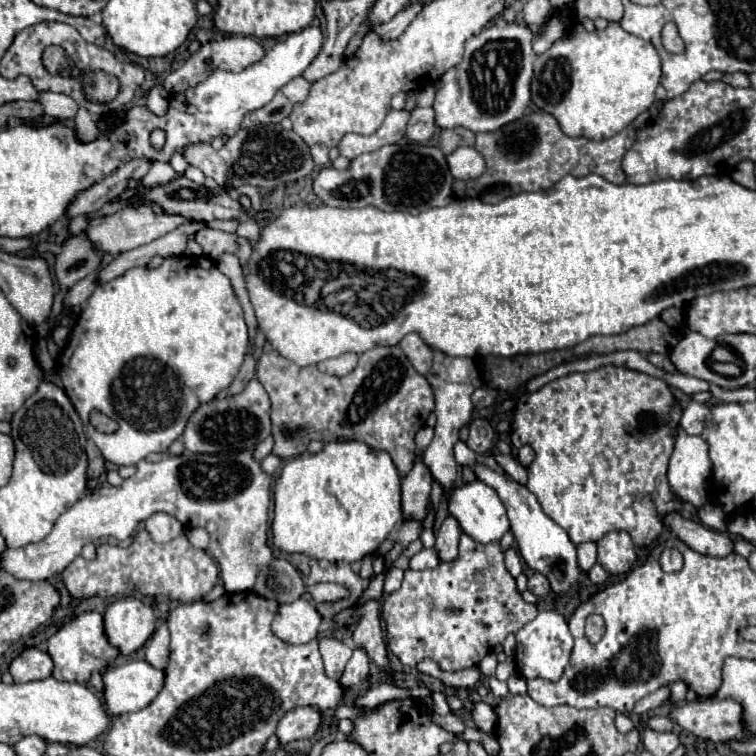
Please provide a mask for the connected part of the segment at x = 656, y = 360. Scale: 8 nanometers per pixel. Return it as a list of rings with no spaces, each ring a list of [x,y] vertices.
[[[649,354],[647,358],[649,358],[649,362],[651,362],[653,366],[657,366],[657,368],[661,368],[661,370],[665,370],[665,372],[677,372],[675,364],[671,362],[671,358],[669,358],[667,354]]]

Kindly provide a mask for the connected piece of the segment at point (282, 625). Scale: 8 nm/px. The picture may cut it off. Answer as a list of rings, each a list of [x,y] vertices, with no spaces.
[[[303,598],[291,602],[291,604],[281,604],[273,622],[271,630],[277,638],[289,644],[305,644],[317,638],[321,618],[315,610],[315,606]]]

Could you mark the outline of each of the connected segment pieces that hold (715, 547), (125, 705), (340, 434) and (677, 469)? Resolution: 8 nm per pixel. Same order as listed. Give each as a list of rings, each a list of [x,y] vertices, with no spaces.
[[[669,514],[665,518],[665,526],[669,526],[689,548],[699,554],[725,558],[733,552],[733,540],[713,528],[707,528],[699,522],[685,520],[679,514]]]
[[[131,660],[103,674],[105,708],[109,714],[125,714],[145,708],[163,688],[165,672],[145,660]]]
[[[377,346],[363,352],[357,368],[341,378],[323,374],[317,366],[299,368],[271,350],[257,360],[257,380],[271,398],[275,440],[271,454],[287,460],[305,454],[311,440],[325,444],[357,440],[369,448],[387,452],[401,478],[411,472],[417,460],[415,434],[425,426],[425,420],[435,406],[429,382],[417,374],[411,362],[407,362],[407,356],[399,346]]]
[[[679,428],[667,472],[673,492],[683,502],[697,508],[703,506],[707,502],[707,480],[711,478],[711,468],[709,444],[701,436],[683,434],[683,428]]]

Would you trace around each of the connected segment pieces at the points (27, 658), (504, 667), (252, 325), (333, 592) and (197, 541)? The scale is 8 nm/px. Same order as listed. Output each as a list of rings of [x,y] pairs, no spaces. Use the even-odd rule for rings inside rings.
[[[29,648],[11,662],[9,672],[17,684],[31,682],[31,680],[43,680],[51,676],[53,662],[47,652],[39,648]]]
[[[505,660],[503,664],[497,666],[497,674],[495,674],[495,678],[501,680],[501,682],[505,682],[505,680],[511,678],[515,672],[517,672],[517,670],[515,670],[515,662],[513,662],[513,660]]]
[[[225,253],[215,261],[215,264],[231,280],[235,296],[237,296],[243,312],[245,312],[245,322],[247,322],[247,328],[249,328],[249,340],[253,344],[255,334],[257,334],[257,320],[255,320],[255,314],[253,314],[253,306],[249,302],[249,294],[245,290],[245,280],[243,280],[243,270],[241,270],[239,258],[237,258],[237,254]]]
[[[315,584],[309,588],[309,592],[315,604],[333,604],[349,596],[349,590],[343,584]]]
[[[189,528],[187,538],[195,548],[203,548],[203,550],[209,548],[209,534],[203,528]]]

